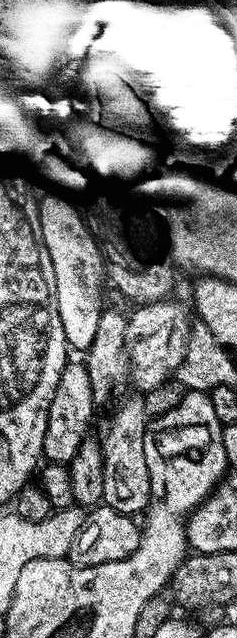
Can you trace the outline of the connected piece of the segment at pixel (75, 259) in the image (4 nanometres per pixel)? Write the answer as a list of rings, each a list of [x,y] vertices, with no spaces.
[[[68,198],[65,199],[40,200],[37,226],[43,245],[51,257],[53,288],[57,298],[59,321],[63,323],[63,337],[72,350],[74,347],[75,350],[85,353],[95,341],[95,332],[99,330],[99,317],[106,306],[107,264],[97,248],[97,240],[85,224],[82,212],[74,204],[73,208],[68,203]]]

